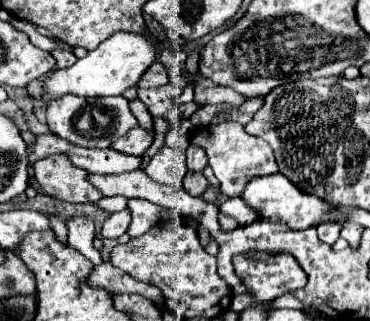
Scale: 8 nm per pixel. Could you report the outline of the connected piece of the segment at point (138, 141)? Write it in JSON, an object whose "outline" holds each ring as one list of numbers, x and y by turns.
{"outline":[[136,125,132,127,132,131,128,131,128,135,122,135,120,139,116,139,112,143,112,149,126,155,144,155,146,149,152,145,152,141,154,141,154,133]]}

